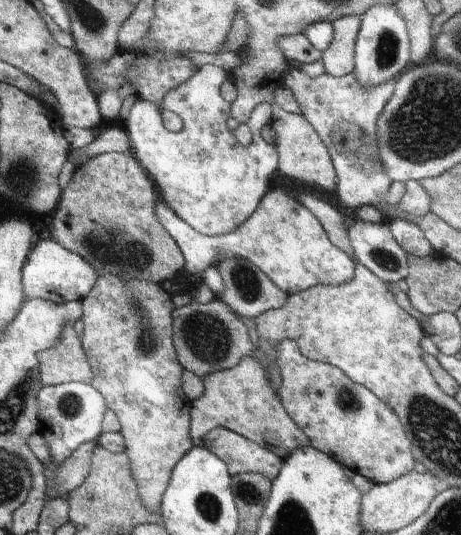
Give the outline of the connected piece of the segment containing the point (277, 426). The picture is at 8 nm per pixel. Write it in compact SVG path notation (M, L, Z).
M253 357L241 358L231 369L210 373L202 382L203 395L190 402L190 436L195 446L203 446L205 435L216 427L234 431L282 460L292 451L311 446L306 433L290 418L270 386L266 369Z

